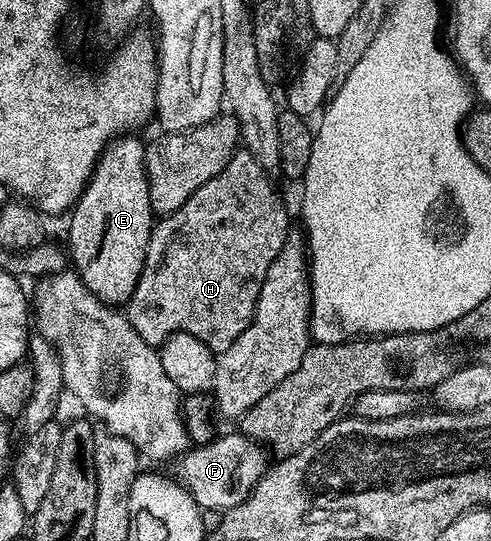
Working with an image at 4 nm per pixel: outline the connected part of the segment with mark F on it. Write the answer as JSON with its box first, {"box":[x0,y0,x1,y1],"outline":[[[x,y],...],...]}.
{"box":[179,430,270,510],"outline":[[[233,430],[229,436],[219,438],[193,447],[183,453],[179,461],[182,483],[201,508],[227,510],[238,506],[254,490],[254,486],[264,476],[270,460],[264,457],[265,449],[249,436]]]}

